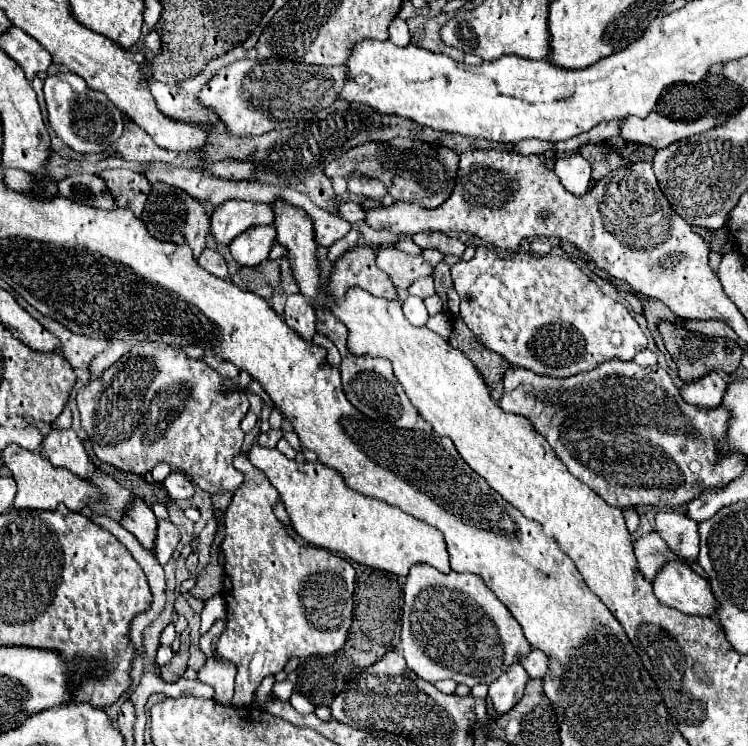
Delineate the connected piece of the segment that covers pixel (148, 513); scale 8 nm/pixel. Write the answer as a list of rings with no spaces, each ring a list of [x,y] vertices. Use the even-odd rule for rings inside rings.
[[[136,500],[136,502],[128,508],[128,512],[126,512],[126,516],[120,520],[120,524],[122,524],[128,532],[132,532],[146,550],[150,550],[152,554],[156,552],[156,550],[154,550],[154,540],[156,540],[158,522],[156,522],[156,516],[154,516],[154,512],[150,510],[148,504],[144,504],[142,500]]]

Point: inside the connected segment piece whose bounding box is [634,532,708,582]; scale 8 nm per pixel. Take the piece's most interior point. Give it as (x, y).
(652, 553)

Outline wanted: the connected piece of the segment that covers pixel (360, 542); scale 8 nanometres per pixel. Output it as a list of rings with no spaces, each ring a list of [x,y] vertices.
[[[252,444],[248,460],[266,472],[274,488],[280,492],[284,508],[294,524],[294,530],[310,544],[338,552],[358,564],[406,576],[410,566],[426,562],[440,572],[450,572],[450,558],[444,536],[438,528],[416,520],[400,508],[364,496],[352,490],[338,470],[322,462],[296,462],[278,450]]]

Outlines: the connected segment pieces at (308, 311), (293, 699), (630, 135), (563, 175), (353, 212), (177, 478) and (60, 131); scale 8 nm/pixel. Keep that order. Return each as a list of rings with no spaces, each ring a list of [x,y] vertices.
[[[290,294],[286,300],[286,310],[284,310],[284,320],[292,330],[296,330],[304,340],[312,340],[316,334],[316,312],[308,300],[300,294]]]
[[[294,692],[292,696],[290,696],[290,704],[296,708],[296,712],[300,712],[300,714],[314,714],[314,706],[304,698],[304,696],[300,696],[298,692]]]
[[[650,112],[646,118],[628,116],[620,122],[620,136],[626,142],[644,144],[652,148],[666,148],[682,138],[700,134],[704,130],[710,130],[716,126],[716,118],[700,118],[692,122],[680,122],[660,116],[658,112]]]
[[[582,154],[562,156],[554,164],[556,176],[562,180],[564,188],[572,194],[584,194],[590,182],[590,162]]]
[[[344,202],[344,204],[340,204],[340,218],[348,220],[350,224],[354,224],[354,222],[364,222],[364,220],[366,220],[366,212],[364,212],[364,208],[362,208],[360,204],[356,204],[356,202]]]
[[[172,472],[164,480],[164,488],[166,488],[170,500],[190,500],[194,496],[192,480],[182,472]]]
[[[58,72],[44,80],[44,96],[48,120],[56,136],[76,152],[104,152],[124,132],[124,118],[120,110],[100,92],[88,90],[84,78],[72,72]]]

